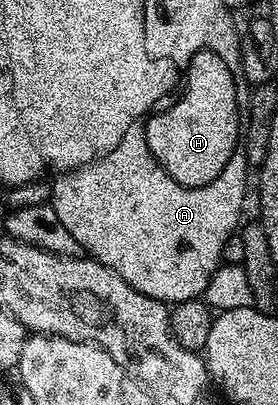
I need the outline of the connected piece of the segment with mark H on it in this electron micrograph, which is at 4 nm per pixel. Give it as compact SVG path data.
M208 49L196 52L184 71L183 100L147 118L149 121L144 126L147 146L156 161L179 185L192 188L209 185L237 150L242 119L238 117L238 83L233 76L233 70L226 67L225 61L215 53Z

